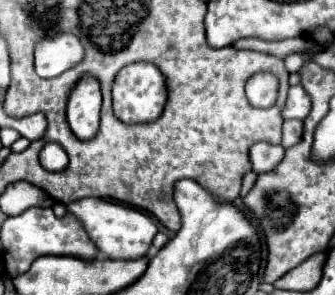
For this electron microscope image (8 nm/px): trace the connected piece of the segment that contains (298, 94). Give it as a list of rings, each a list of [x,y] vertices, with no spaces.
[[[301,84],[289,88],[287,104],[283,108],[283,118],[305,118],[311,110],[311,98]]]

